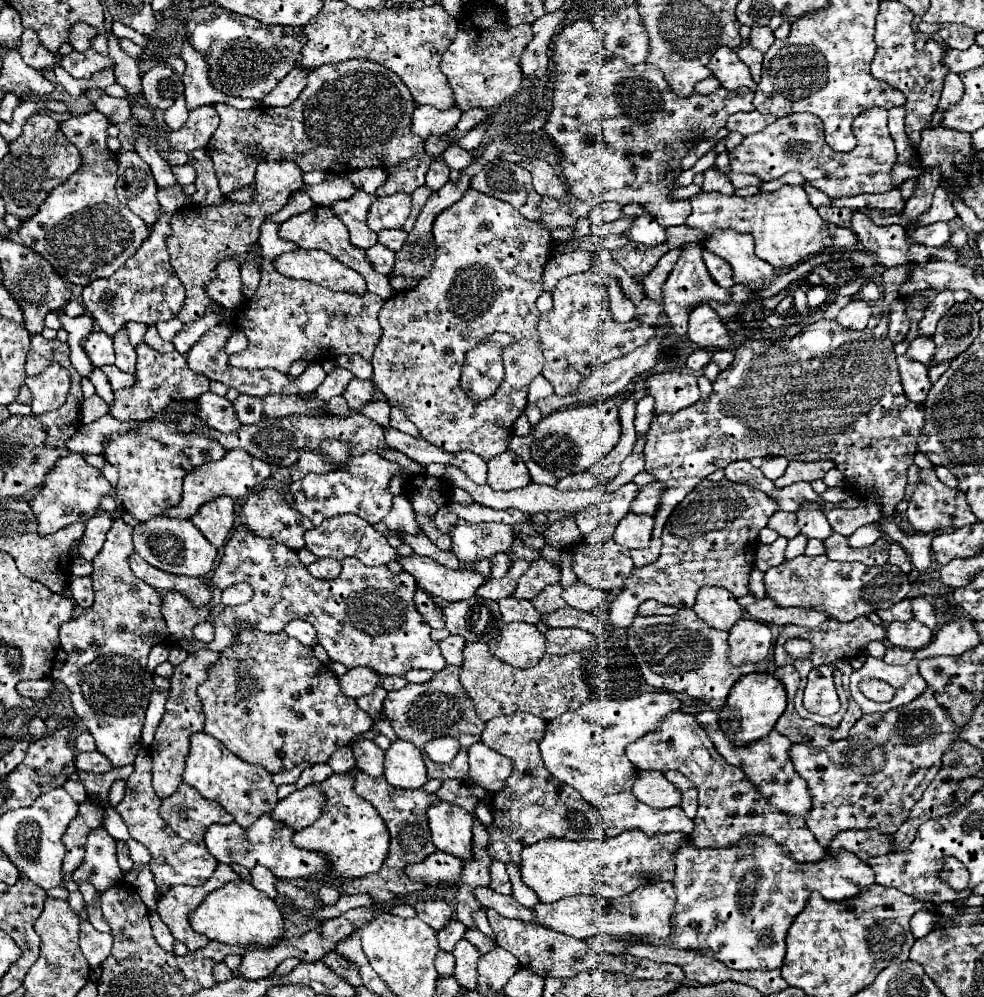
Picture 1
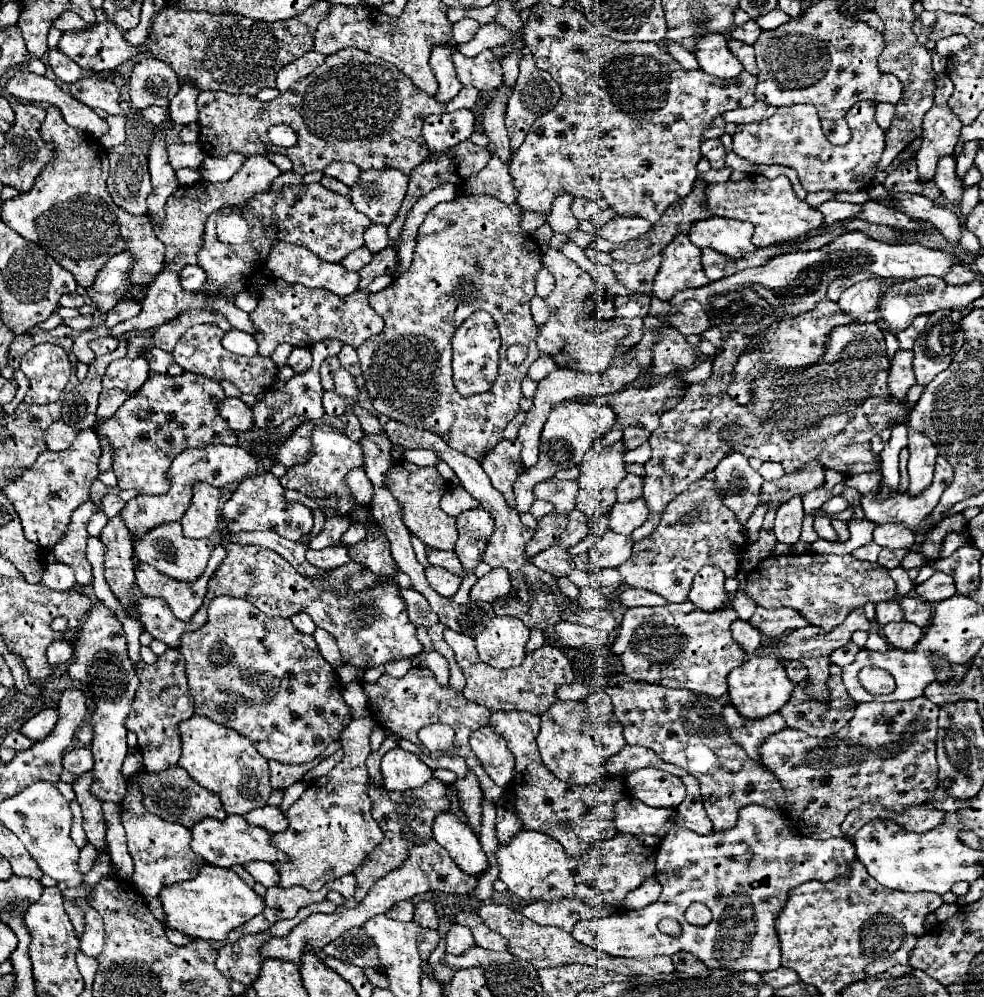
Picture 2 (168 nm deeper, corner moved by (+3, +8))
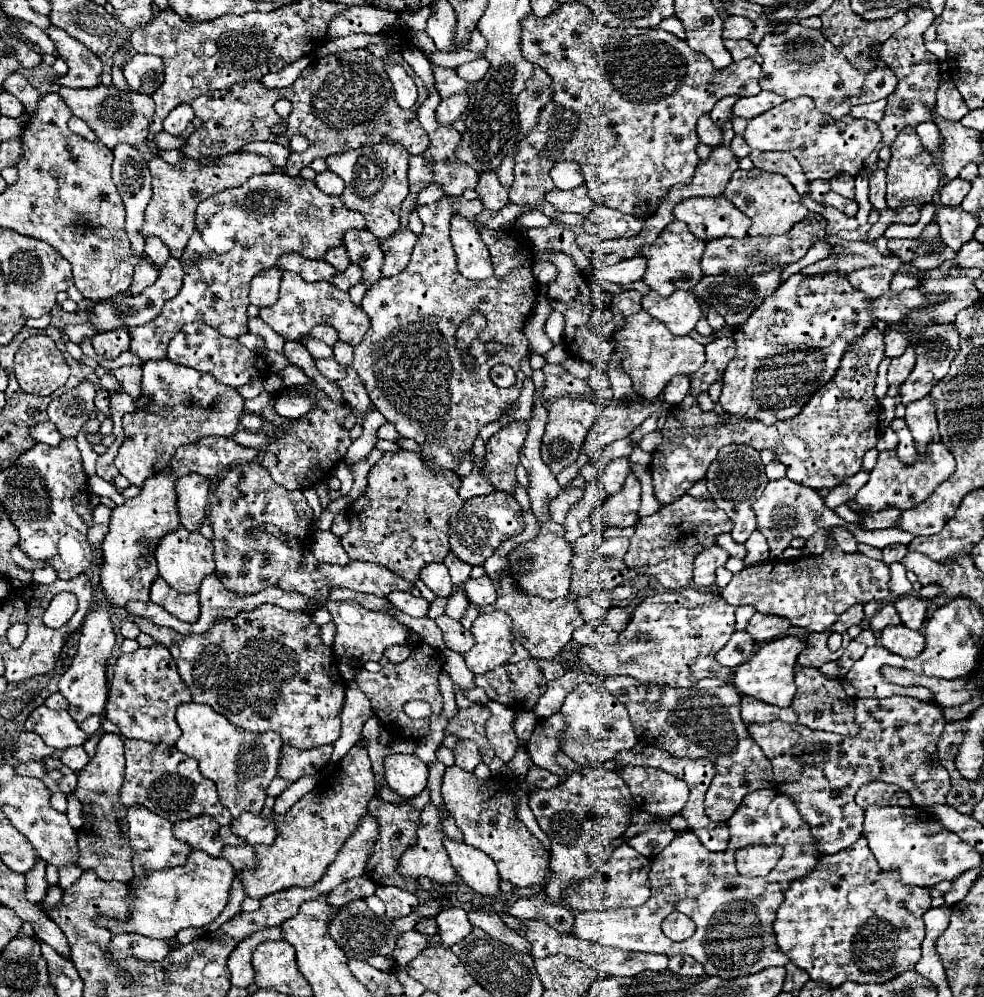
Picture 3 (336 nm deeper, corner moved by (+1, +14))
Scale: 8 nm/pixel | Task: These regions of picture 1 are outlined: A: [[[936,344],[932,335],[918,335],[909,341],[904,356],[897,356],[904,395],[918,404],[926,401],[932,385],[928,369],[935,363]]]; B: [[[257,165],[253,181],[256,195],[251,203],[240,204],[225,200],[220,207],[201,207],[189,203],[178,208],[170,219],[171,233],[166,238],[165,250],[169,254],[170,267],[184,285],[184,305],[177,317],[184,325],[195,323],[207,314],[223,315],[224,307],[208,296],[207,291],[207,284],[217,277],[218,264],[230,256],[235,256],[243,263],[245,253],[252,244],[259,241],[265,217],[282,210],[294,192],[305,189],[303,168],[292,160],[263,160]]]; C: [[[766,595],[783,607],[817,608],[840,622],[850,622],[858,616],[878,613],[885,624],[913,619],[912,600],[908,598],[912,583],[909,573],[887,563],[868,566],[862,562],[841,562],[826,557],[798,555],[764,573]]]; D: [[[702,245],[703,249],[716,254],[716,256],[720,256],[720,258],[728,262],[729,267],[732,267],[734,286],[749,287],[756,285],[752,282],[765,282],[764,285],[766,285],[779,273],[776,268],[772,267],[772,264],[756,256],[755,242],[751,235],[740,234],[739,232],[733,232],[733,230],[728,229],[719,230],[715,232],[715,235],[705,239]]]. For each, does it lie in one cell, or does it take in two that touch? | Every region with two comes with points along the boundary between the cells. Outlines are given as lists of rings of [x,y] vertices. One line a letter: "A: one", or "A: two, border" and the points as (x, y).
A: two, border (904, 355), (920, 361), (928, 368)
B: one
C: two, border (907, 597), (900, 599), (887, 608), (880, 609), (878, 612)
D: one

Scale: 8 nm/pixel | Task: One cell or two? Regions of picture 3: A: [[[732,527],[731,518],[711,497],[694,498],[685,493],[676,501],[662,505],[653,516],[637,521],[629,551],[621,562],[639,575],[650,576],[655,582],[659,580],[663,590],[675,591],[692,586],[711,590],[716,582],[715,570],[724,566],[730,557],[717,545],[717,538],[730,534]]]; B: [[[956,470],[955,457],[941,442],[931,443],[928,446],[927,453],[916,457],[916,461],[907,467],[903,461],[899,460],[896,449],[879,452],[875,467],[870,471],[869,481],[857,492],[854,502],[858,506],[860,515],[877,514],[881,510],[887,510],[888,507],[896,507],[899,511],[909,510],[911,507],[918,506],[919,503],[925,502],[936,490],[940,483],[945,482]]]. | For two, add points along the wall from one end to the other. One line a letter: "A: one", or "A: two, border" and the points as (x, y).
A: two, border (716, 545), (713, 544), (702, 549), (695, 556), (692, 568), (693, 585)
B: one

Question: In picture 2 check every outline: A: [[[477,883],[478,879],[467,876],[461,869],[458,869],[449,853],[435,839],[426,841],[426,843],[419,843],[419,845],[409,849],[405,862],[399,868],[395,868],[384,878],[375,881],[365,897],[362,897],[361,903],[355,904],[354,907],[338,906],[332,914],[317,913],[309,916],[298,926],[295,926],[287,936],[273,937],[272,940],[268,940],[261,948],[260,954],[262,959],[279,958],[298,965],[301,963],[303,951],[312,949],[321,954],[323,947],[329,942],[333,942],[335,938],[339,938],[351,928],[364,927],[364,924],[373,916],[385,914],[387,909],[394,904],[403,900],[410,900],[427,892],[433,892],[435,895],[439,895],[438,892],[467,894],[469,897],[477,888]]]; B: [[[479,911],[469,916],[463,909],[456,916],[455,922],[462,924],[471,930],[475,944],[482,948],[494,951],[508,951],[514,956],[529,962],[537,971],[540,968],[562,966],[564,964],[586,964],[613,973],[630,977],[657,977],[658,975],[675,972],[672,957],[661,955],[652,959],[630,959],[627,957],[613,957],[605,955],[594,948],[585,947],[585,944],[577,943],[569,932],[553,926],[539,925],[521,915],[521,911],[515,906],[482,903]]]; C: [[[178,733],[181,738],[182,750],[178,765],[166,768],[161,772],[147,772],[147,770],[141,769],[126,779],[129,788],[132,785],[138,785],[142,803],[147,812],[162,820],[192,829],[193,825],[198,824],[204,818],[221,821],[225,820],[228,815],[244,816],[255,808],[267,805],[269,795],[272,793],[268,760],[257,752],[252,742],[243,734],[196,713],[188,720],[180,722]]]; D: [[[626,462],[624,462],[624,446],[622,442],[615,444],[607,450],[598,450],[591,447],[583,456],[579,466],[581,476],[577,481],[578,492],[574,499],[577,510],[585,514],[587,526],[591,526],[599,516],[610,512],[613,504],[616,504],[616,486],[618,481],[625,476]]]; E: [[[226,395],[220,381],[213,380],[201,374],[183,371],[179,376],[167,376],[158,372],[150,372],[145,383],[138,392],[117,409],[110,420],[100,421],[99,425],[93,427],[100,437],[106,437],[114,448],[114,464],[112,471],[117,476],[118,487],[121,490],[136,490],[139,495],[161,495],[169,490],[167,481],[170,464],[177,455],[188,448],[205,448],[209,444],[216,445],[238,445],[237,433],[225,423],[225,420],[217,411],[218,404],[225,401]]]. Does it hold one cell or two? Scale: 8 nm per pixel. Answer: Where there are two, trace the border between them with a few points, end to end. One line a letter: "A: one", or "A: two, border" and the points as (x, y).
A: one
B: two, border (476, 913), (489, 928), (496, 931), (506, 941), (508, 950)
C: two, border (178, 765), (192, 779), (211, 791), (220, 800), (222, 809), (227, 815)
D: one
E: one

